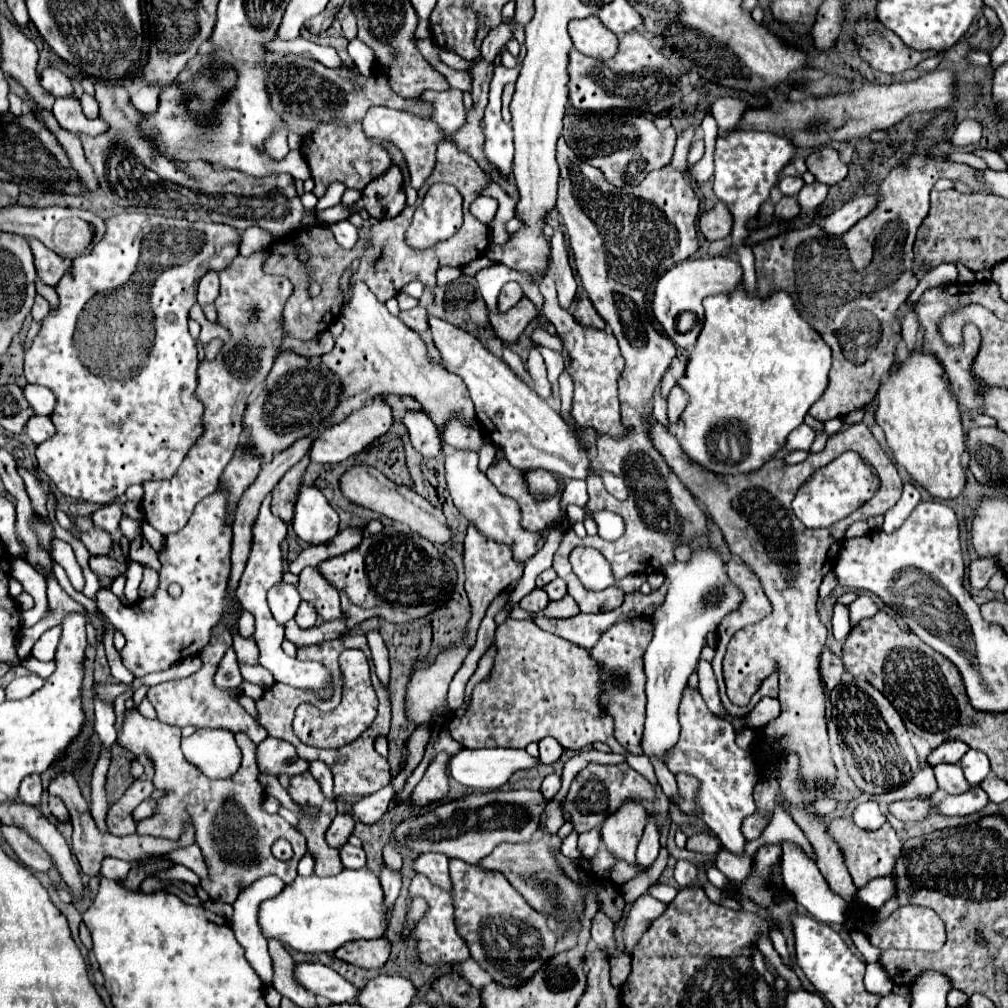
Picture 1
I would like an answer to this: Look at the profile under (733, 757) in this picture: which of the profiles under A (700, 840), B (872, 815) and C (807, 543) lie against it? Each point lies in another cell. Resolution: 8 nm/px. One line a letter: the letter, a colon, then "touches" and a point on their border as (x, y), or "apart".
A: touches (720, 841)
B: apart
C: touches (757, 766)

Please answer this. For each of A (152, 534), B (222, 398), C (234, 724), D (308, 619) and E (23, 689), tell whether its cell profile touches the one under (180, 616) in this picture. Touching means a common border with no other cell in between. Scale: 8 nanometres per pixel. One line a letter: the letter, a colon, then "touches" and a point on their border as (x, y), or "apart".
A: touches (163, 544)
B: touches (192, 513)
C: touches (211, 633)
D: apart
E: apart

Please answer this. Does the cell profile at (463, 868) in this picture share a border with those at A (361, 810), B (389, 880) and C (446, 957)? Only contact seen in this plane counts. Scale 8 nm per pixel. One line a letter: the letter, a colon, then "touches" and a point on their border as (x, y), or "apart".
A: apart
B: apart
C: touches (456, 927)

